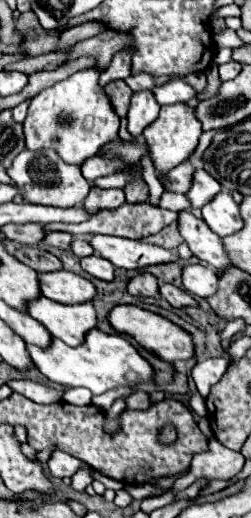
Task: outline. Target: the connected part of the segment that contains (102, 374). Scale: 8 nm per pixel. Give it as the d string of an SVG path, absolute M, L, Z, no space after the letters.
M97 328L89 330L85 334L83 344L71 348L59 338L53 338L53 342L47 348L39 348L33 344L27 344L27 352L35 366L45 374L51 382L57 382L61 386L83 386L89 388L93 394L103 394L107 390L113 390L117 386L135 386L141 382L153 380L153 368L149 362L131 346L131 342L119 334L103 334Z

